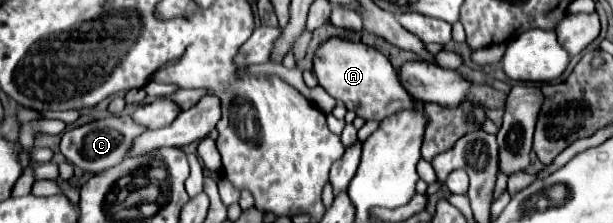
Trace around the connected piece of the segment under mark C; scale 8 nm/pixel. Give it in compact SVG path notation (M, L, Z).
M111 115L107 119L93 121L93 123L77 127L77 129L65 131L59 147L71 165L75 165L83 171L89 171L89 173L99 173L99 171L105 171L105 169L121 163L123 155L127 155L127 151L131 149L135 135L141 135L143 131L147 131L147 127L139 127L139 123L135 123L129 115Z

